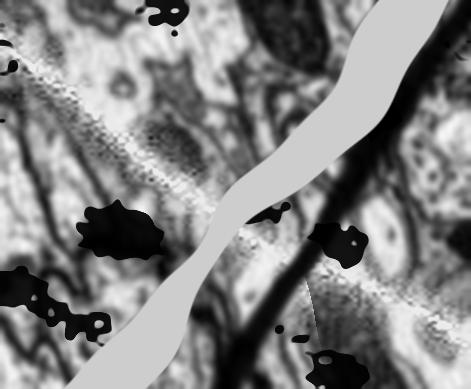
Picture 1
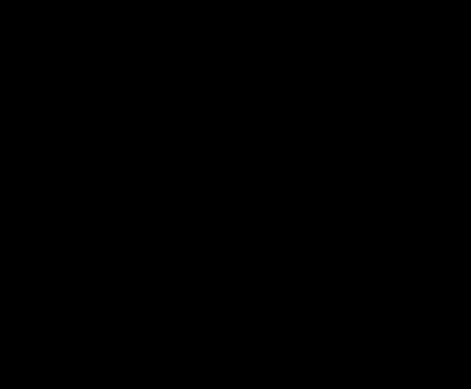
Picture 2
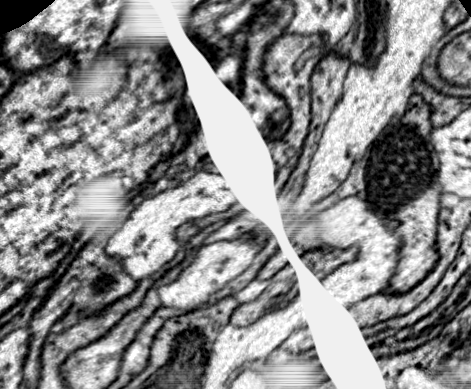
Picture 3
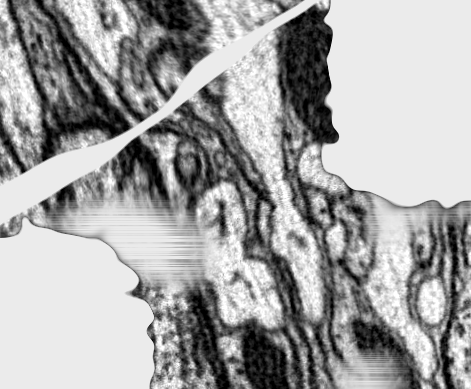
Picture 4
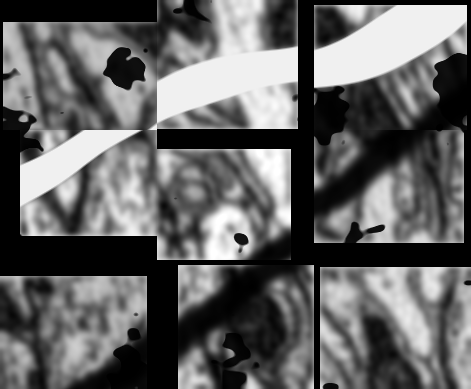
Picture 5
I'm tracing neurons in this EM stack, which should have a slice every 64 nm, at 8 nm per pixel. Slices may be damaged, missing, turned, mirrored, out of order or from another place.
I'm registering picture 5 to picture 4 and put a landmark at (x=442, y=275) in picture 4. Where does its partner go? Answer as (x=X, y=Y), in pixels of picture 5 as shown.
(x=427, y=213)

